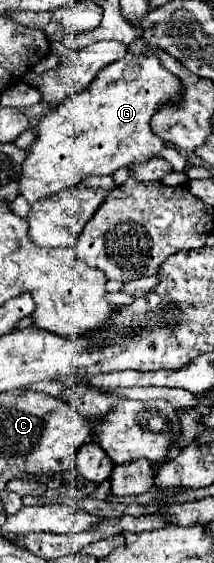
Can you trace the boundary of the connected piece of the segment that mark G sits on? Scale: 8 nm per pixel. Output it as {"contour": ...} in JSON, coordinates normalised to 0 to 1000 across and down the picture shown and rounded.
{"contour":[[[598,94],[579,105],[533,108],[458,126],[411,158],[308,172],[262,194],[215,201],[168,218],[168,247],[121,268],[121,290],[103,290],[84,346],[103,346],[150,364],[159,357],[187,357],[290,336],[374,329],[421,311],[523,311],[561,297],[598,297],[607,290],[673,290],[682,282],[729,279],[738,268],[766,265],[766,254],[701,229],[701,211],[757,183],[832,176],[832,155],[832,140],[813,140],[813,133],[794,133],[794,126],[748,115],[748,105],[729,98]]]}

